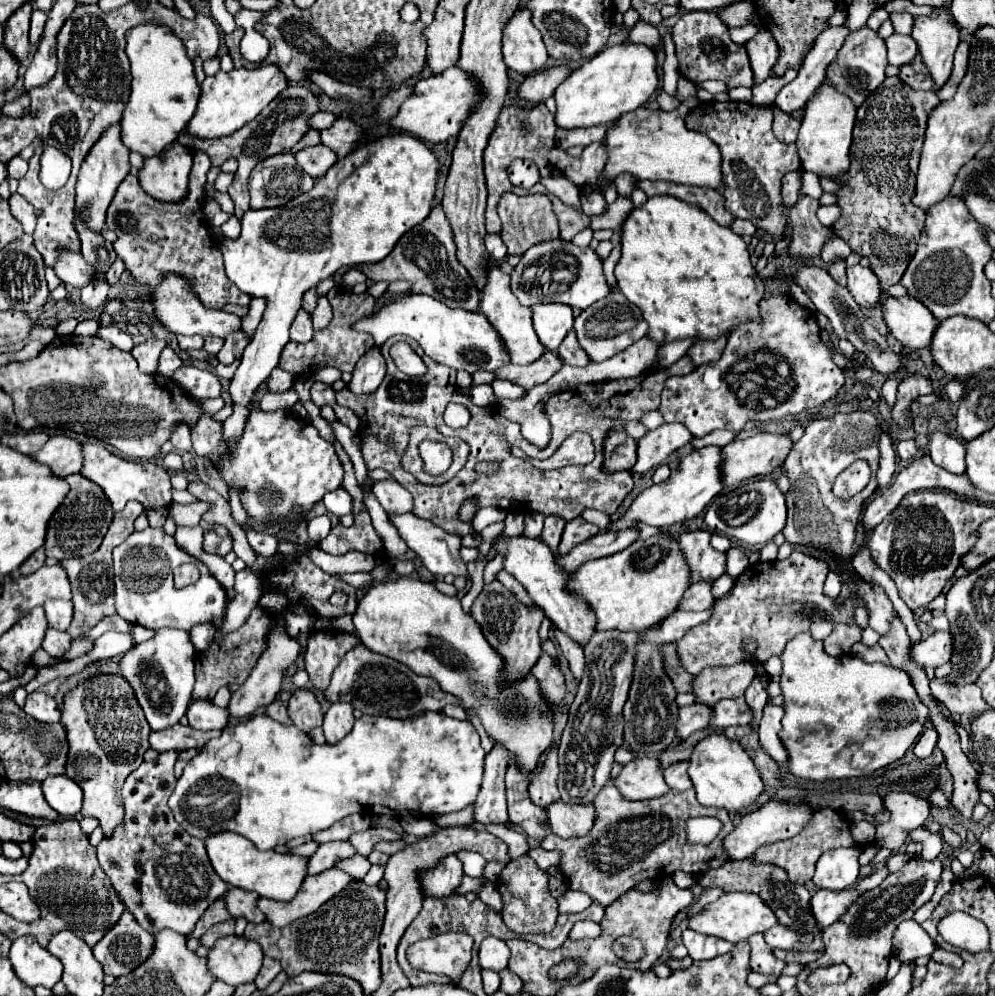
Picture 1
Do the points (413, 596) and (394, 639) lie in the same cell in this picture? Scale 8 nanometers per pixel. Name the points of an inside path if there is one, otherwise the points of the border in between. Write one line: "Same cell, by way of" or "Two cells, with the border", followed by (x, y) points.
Same cell, by way of (408, 619)

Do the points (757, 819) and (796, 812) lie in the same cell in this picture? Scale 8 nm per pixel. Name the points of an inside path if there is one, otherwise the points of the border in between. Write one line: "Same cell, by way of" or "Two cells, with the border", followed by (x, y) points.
Same cell, by way of (776, 820)

